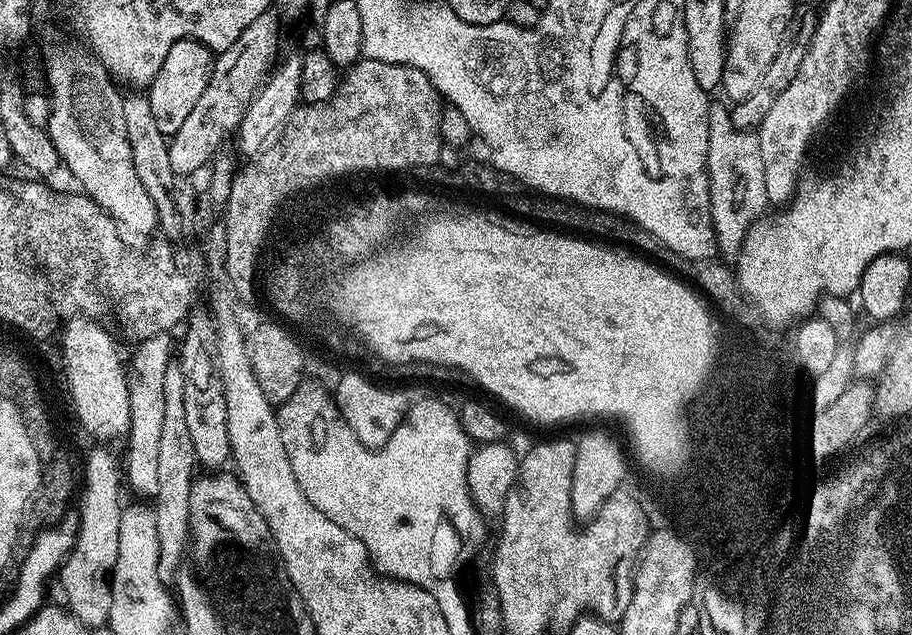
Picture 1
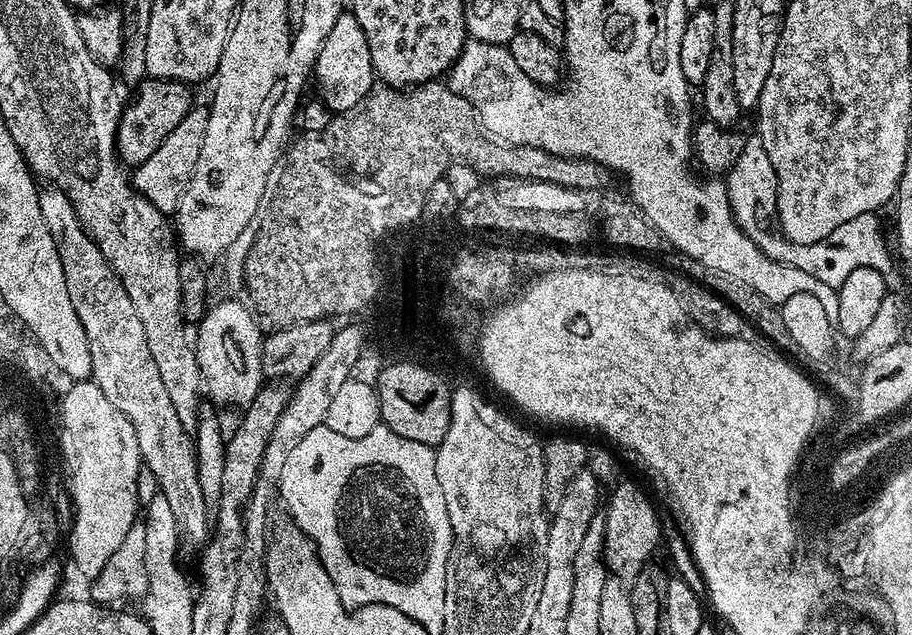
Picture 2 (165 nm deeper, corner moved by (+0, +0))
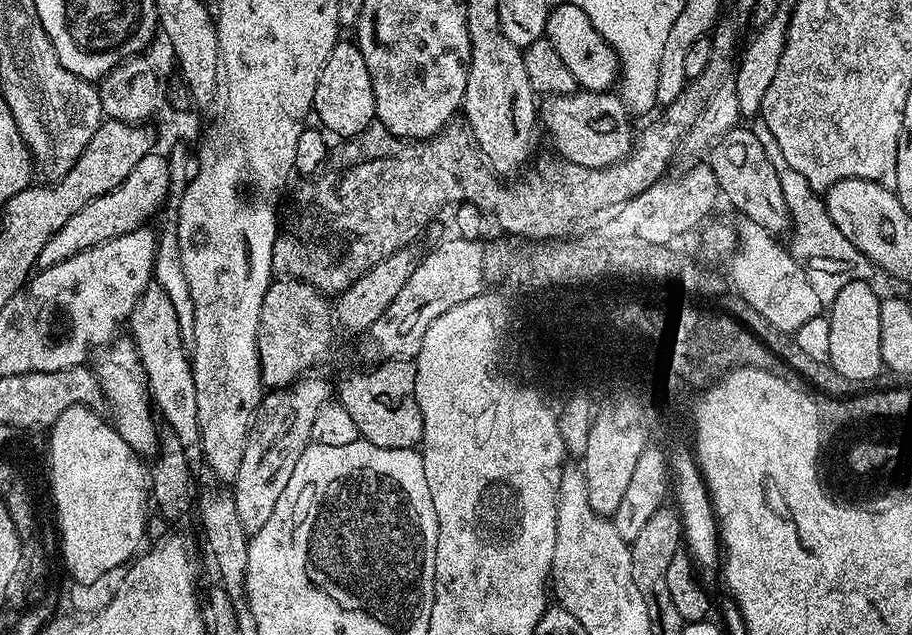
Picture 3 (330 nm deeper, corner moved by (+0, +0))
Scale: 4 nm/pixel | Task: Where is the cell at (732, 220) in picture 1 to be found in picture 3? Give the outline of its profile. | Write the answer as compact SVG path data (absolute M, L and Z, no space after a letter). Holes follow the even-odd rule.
M763 122L753 123L751 130L758 138L758 143L766 150L770 162L774 162L774 170L778 170L778 182L782 182L782 198L786 198L790 217L792 257L795 260L802 258L802 256L832 256L832 258L840 258L840 260L860 260L863 258L863 254L846 238L846 234L842 234L842 230L838 230L838 226L834 226L828 209L824 206L823 199L812 191L806 178L802 178L802 174L798 174L798 170L794 170L790 166L790 162L786 162L786 158L782 158L782 150L778 146L778 141L774 139L774 134L770 134L770 130Z

